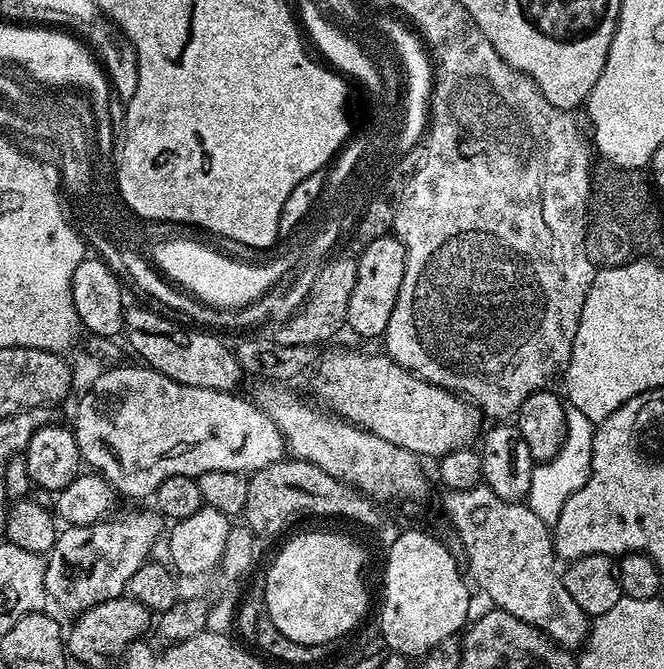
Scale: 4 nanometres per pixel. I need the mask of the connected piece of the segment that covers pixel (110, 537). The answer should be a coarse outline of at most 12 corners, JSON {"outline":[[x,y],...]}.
{"outline":[[162,520],[77,522],[46,556],[46,590],[71,614],[125,595]]}

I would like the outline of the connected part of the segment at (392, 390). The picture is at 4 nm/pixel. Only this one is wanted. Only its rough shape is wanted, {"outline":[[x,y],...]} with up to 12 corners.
{"outline":[[328,352],[313,394],[421,458],[473,443],[475,404],[387,354]]}

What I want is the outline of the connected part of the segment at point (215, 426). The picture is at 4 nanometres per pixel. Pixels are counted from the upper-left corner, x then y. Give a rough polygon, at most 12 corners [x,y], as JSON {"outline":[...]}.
{"outline":[[112,368],[76,404],[80,459],[121,497],[285,459],[235,391]]}

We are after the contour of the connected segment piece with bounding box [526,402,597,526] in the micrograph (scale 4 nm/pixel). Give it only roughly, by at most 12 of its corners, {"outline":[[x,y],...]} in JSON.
{"outline":[[565,403],[566,442],[532,470],[527,505],[555,525],[586,486],[597,425]]}

